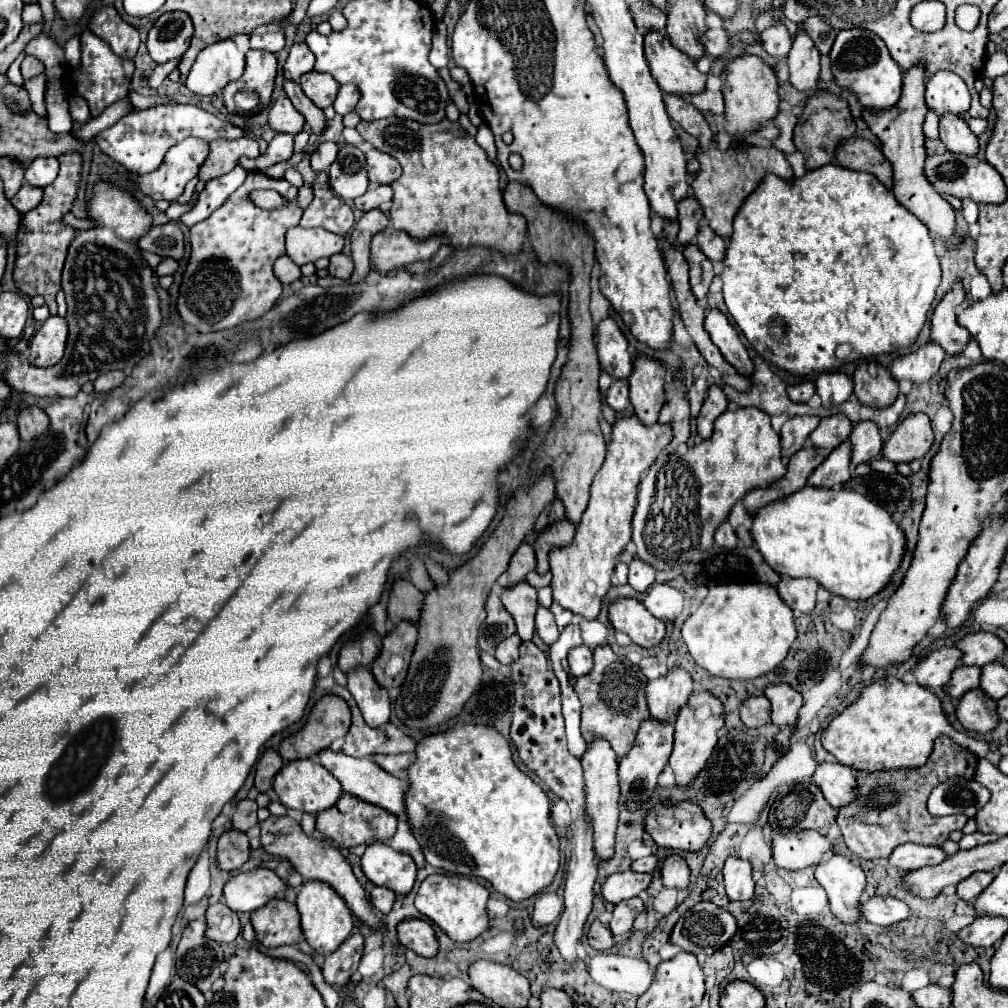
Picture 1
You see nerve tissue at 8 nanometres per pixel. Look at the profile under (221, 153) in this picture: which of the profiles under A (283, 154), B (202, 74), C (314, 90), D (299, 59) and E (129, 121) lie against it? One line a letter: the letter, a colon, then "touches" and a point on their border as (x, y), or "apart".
A: touches (247, 156)
B: apart
C: apart
D: apart
E: touches (226, 137)

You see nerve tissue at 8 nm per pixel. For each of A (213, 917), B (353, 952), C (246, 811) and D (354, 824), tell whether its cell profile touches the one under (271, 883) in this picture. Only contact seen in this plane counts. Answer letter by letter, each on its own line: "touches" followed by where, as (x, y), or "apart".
A: touches (229, 907)
B: apart
C: apart
D: apart

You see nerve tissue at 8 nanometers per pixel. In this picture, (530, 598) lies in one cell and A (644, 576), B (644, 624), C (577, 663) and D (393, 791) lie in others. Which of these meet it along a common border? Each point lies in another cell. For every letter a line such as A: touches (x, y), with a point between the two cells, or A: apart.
A: apart
B: apart
C: apart
D: apart

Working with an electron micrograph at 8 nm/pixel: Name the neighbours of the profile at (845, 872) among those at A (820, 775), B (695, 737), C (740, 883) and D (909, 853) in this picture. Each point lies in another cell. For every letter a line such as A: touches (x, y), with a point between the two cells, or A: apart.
A: apart
B: apart
C: apart
D: apart

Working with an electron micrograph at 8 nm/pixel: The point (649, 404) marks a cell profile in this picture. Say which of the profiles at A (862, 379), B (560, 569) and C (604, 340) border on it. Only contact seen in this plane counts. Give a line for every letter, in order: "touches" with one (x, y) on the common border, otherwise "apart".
A: apart
B: touches (642, 422)
C: touches (632, 367)

